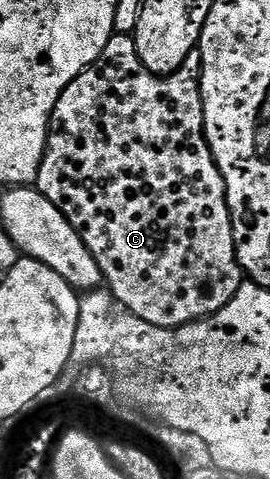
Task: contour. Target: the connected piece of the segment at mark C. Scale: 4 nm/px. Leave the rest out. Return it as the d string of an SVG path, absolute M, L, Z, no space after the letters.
M115 33L108 39L108 47L104 47L104 51L100 51L100 59L96 59L96 63L92 63L92 67L88 67L80 75L76 75L76 79L72 79L72 83L68 83L68 87L64 87L64 95L60 95L60 99L56 103L56 107L50 116L50 130L46 136L46 150L42 156L42 162L38 168L38 179L36 188L44 195L44 199L48 199L59 209L68 219L68 223L72 223L72 227L76 231L76 235L80 235L80 239L84 239L84 247L88 247L88 251L92 251L92 259L96 259L96 263L100 263L100 271L102 272L102 280L105 288L112 294L115 302L121 305L123 309L132 311L132 315L136 315L140 319L144 319L144 323L152 323L152 327L164 327L165 329L175 329L181 325L187 325L193 321L199 321L205 317L212 317L216 311L220 311L231 301L236 295L236 291L244 284L244 274L242 266L238 264L238 256L234 250L234 236L232 235L232 219L230 218L230 208L226 202L226 184L218 170L218 164L214 162L214 156L210 150L210 145L206 142L206 128L204 127L204 107L202 106L202 60L197 51L188 55L186 62L175 71L159 75L148 71L148 67L144 67L144 63L140 59L140 55L136 51L136 43L133 36L129 33Z

